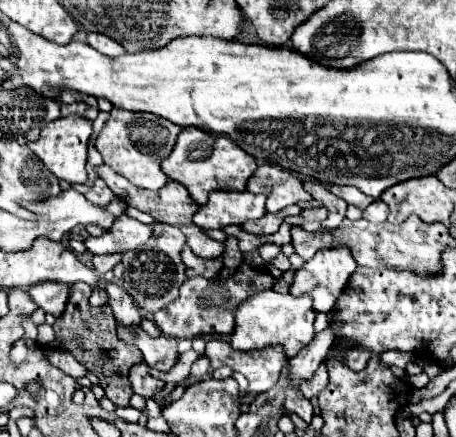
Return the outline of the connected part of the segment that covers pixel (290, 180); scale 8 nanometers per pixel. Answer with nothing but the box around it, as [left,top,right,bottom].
[248,166,312,212]

